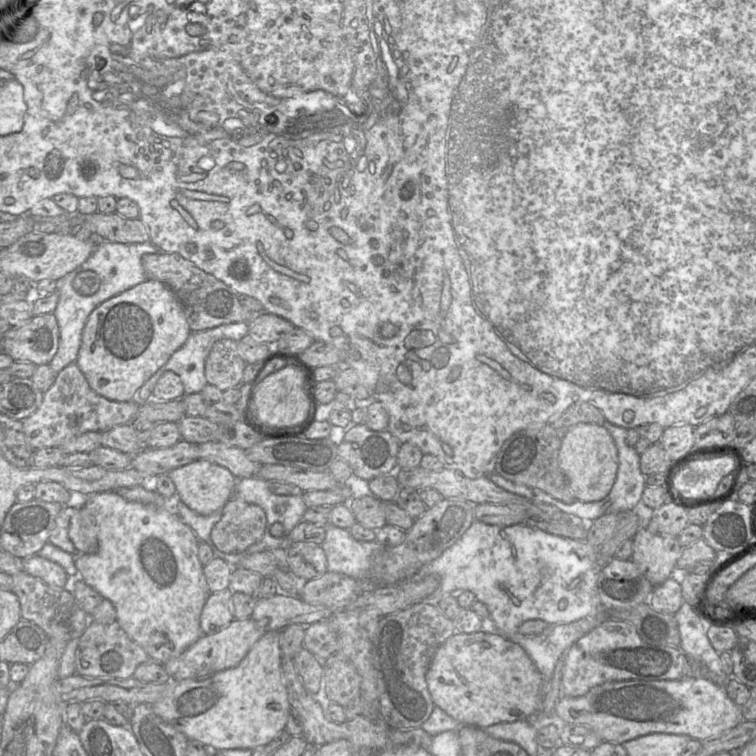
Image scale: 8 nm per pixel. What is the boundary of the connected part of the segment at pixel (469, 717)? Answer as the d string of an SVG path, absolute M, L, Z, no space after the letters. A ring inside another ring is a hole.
M483 629L470 634L455 633L436 651L426 673L426 682L436 707L462 725L485 729L489 726L534 718L540 706L543 677L518 644L500 633Z

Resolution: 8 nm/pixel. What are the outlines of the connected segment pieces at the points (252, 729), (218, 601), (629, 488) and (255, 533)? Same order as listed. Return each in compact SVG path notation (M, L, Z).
M266 631L237 666L204 679L173 681L173 691L170 695L152 705L154 712L188 739L197 740L212 751L254 750L268 744L285 730L291 707L281 674L280 637L281 631Z
M231 588L211 593L203 607L200 625L203 634L214 634L227 627L234 619Z
M605 420L602 426L604 426L611 434L616 444L619 458L616 479L610 492L604 499L596 502L582 502L575 499L572 503L566 504L559 500L556 501L554 498L554 506L556 508L564 513L577 516L585 522L593 522L599 517L609 513L629 511L636 511L637 513L642 493L646 486L646 475L644 475L640 469L640 455L636 452L634 447L631 447L626 443L627 429L614 425L607 420Z
M233 494L223 507L220 520L212 528L211 539L223 553L241 552L258 542L265 528L264 510Z

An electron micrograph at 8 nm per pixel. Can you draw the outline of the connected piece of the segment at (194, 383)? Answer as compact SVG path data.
M233 322L217 326L212 329L207 329L199 332L191 332L185 344L179 348L151 378L137 391L133 401L139 404L147 402L153 398L152 393L159 378L166 372L172 371L176 373L182 380L185 395L201 392L206 386L207 380L205 377L205 361L215 342L222 339L232 339L239 342L244 336L249 333L249 326L246 322Z

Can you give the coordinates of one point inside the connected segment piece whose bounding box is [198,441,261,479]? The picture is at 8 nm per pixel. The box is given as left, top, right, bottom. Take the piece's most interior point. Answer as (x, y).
(234, 459)

